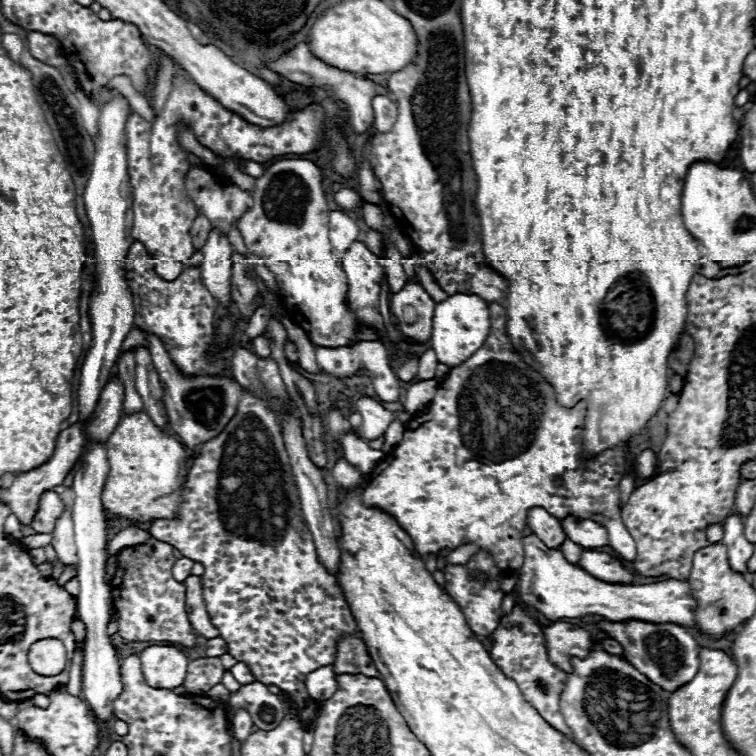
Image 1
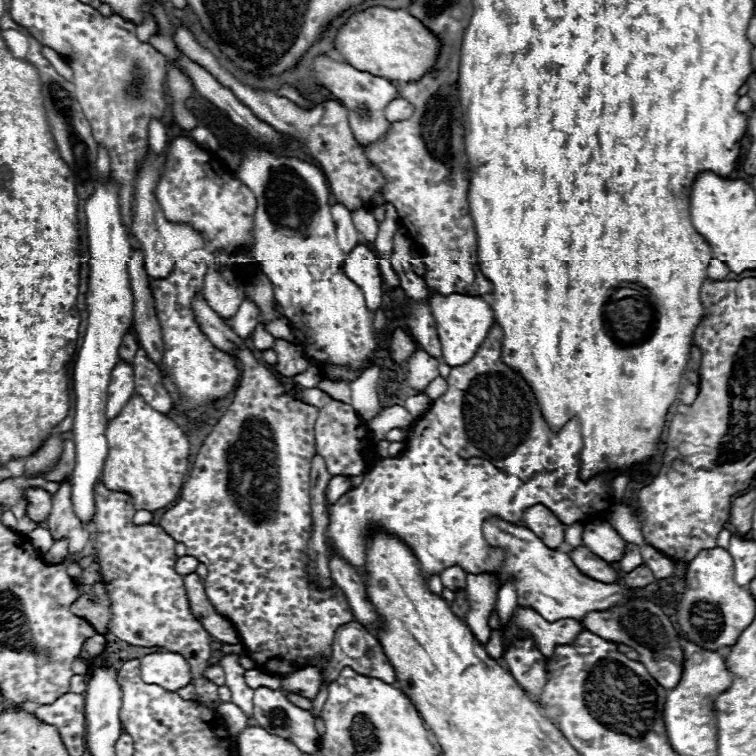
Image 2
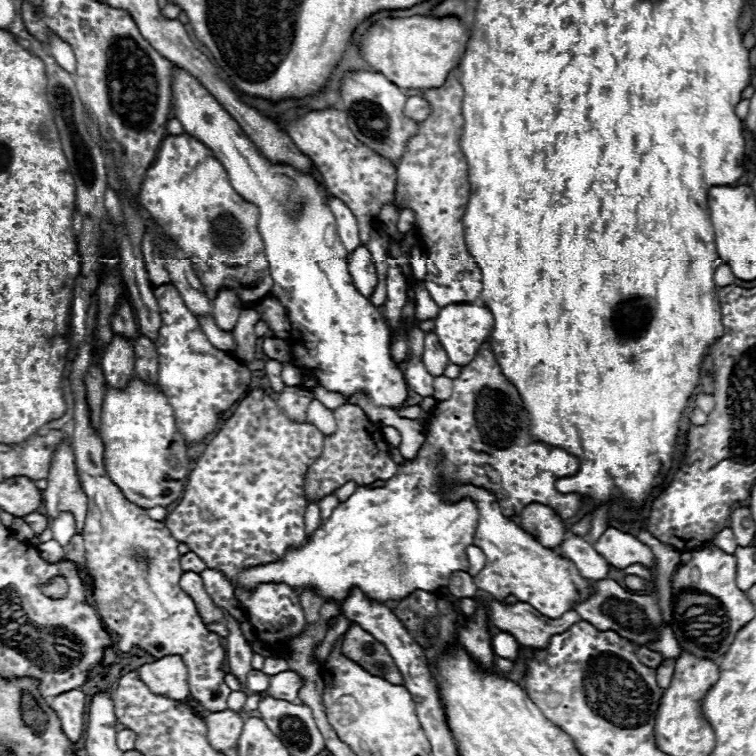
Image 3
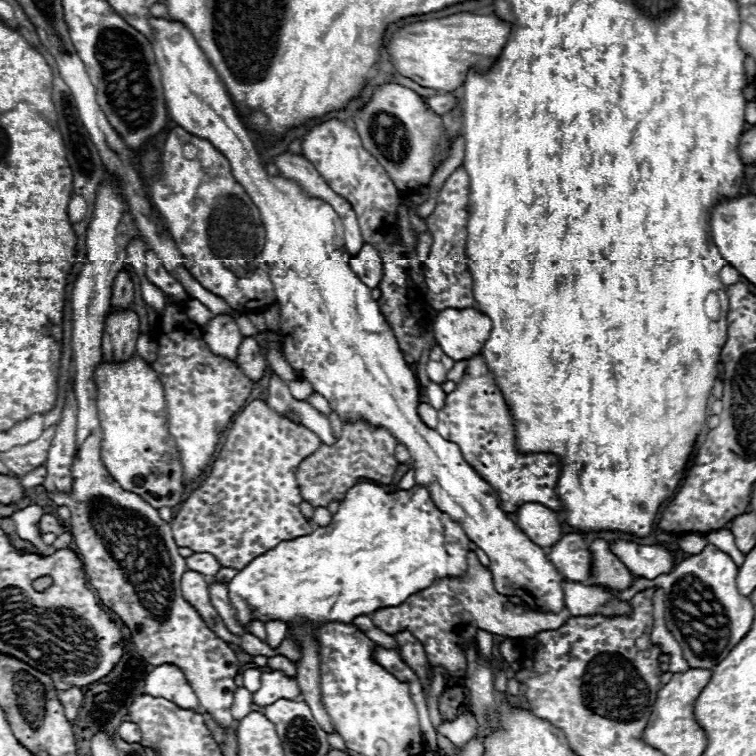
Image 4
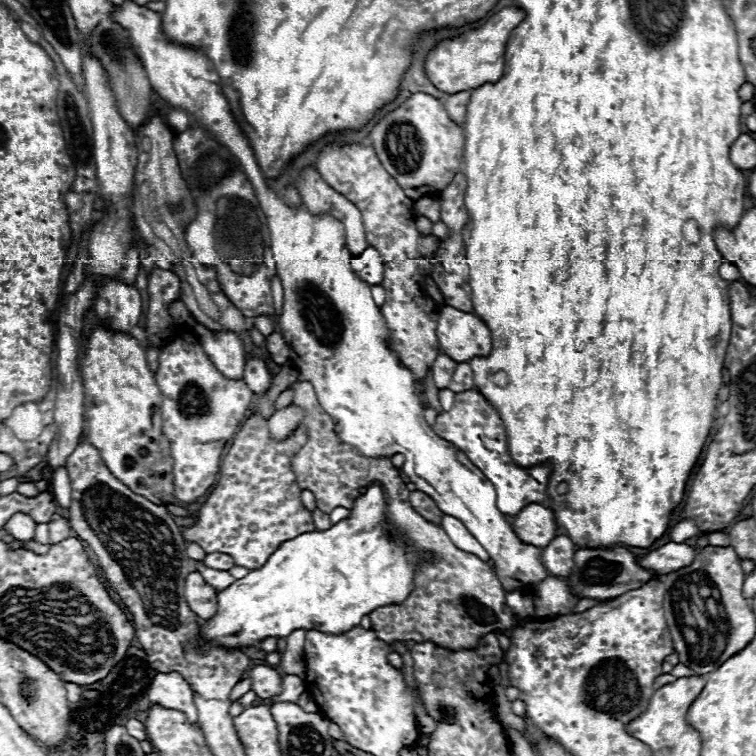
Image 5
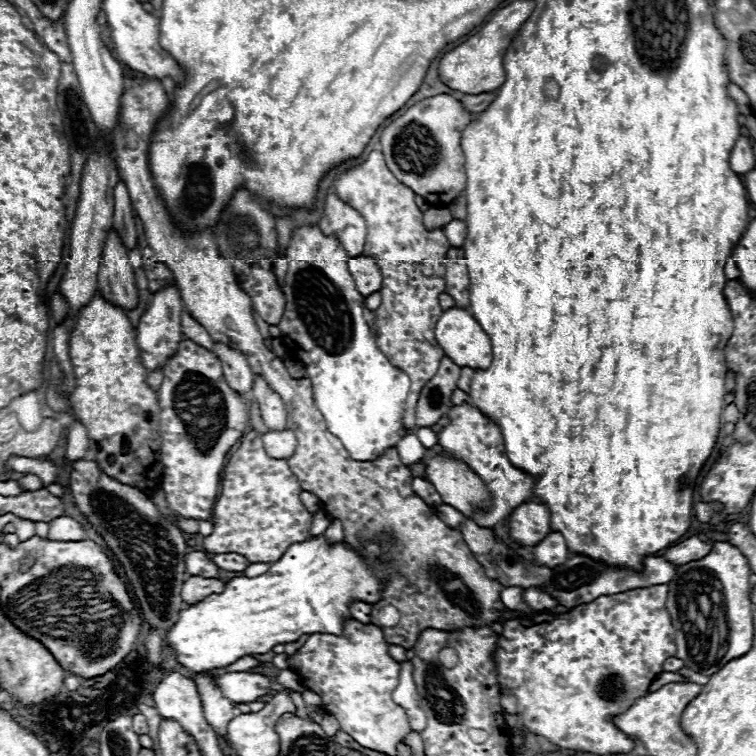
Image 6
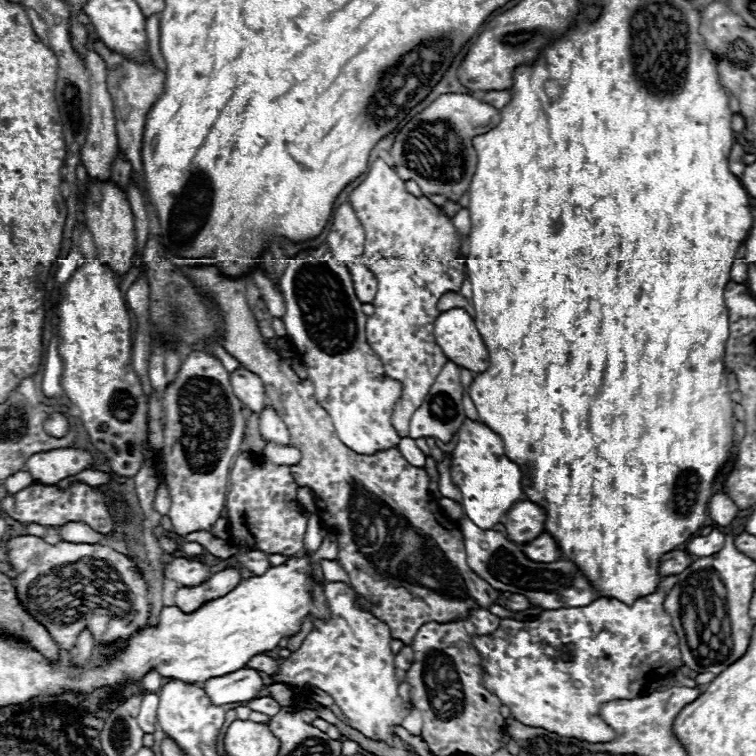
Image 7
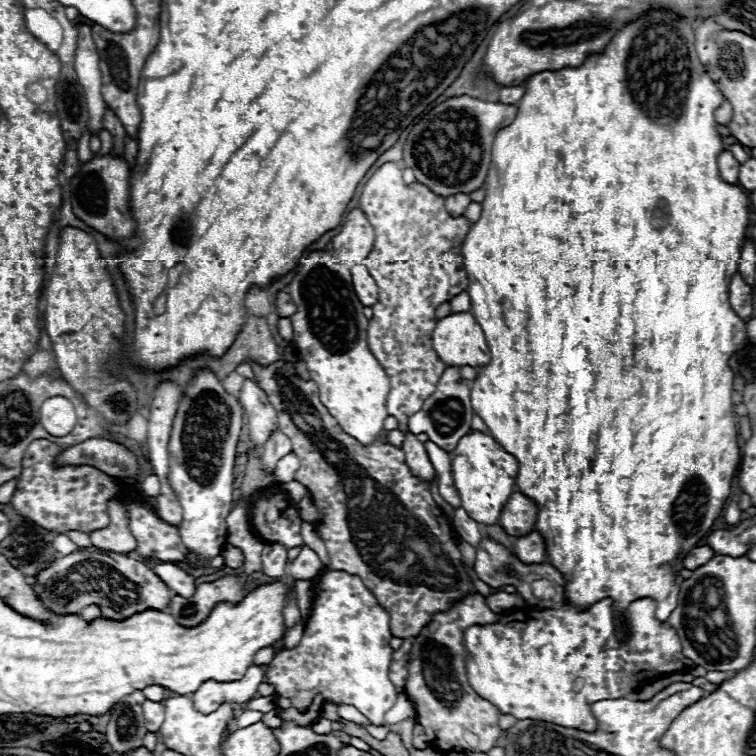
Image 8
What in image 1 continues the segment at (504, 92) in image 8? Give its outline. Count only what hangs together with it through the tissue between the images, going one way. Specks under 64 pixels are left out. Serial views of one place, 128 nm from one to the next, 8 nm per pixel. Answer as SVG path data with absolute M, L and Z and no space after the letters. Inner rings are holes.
M376 94L376 98L372 98L372 110L374 110L372 128L380 134L388 132L392 128L392 124L396 122L396 116L398 116L396 102L390 102L390 98L386 98L382 94Z

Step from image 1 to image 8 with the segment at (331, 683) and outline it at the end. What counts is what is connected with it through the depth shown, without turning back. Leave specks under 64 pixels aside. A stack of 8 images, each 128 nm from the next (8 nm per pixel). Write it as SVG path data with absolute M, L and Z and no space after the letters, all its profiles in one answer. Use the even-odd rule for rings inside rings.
M252 664L240 680L204 682L204 686L200 686L200 690L196 690L196 694L192 694L194 706L200 712L208 714L208 712L214 712L224 702L244 704L244 702L254 698L256 690L262 682L264 682L264 670L260 666Z

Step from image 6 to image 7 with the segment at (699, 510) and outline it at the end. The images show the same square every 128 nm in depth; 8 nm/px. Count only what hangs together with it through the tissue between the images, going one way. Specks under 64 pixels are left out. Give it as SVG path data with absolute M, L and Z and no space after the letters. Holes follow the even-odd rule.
M714 494L708 502L708 516L718 526L728 526L738 514L738 506L724 494Z

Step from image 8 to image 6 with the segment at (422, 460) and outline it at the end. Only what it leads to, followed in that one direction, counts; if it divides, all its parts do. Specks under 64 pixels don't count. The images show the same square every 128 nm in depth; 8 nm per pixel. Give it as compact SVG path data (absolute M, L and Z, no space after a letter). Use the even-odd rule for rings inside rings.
M414 434L400 440L400 444L398 444L398 456L400 456L400 460L406 466L418 462L422 458L422 454L424 454L424 446L420 444L420 440Z

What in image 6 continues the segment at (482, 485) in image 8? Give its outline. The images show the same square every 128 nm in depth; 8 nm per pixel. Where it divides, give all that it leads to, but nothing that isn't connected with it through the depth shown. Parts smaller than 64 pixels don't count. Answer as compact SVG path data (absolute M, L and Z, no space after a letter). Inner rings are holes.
M472 404L452 406L452 410L448 412L448 424L438 434L438 444L444 446L444 450L448 450L452 456L462 458L484 480L486 488L492 494L492 510L486 516L490 526L510 516L520 504L528 502L534 496L532 476L524 474L522 470L512 466L512 462L508 462L508 456L504 454L504 440L500 428L488 416L480 414L476 406Z

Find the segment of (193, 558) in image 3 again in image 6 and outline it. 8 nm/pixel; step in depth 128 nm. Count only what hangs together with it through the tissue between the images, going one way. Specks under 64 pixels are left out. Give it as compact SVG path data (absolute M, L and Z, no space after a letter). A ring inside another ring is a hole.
M214 554L212 556L212 562L216 562L216 566L220 566L222 570L228 570L228 572L242 572L250 562L240 556L240 554Z

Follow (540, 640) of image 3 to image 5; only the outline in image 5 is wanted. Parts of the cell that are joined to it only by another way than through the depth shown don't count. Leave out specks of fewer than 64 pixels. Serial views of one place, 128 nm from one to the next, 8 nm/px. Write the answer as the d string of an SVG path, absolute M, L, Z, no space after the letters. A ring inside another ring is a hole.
M308 382L294 384L292 402L306 410L306 418L302 424L308 428L310 434L306 446L292 458L292 470L296 474L300 490L310 490L314 494L316 508L326 514L332 512L336 506L352 508L352 502L362 492L362 488L378 484L386 490L388 518L392 518L400 526L400 530L408 532L412 544L416 544L422 550L432 550L440 556L440 562L424 566L418 572L414 592L400 606L390 604L370 612L372 630L380 640L388 644L394 640L414 640L414 642L432 640L436 642L436 646L456 652L476 648L480 638L484 638L484 634L490 634L494 630L508 632L520 626L516 614L506 604L506 592L500 586L492 568L476 554L468 554L456 548L448 538L448 534L442 530L442 526L434 526L414 512L414 508L408 502L410 492L406 490L406 484L400 478L398 468L394 468L388 458L364 458L358 450L348 446L346 442L336 440L336 434L332 430L334 422L318 404L312 384Z

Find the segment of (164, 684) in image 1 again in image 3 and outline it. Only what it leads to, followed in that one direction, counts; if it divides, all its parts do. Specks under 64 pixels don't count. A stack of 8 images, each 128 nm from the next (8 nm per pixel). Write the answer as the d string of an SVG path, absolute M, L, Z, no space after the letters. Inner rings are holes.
M180 656L156 658L150 664L140 666L140 680L156 694L172 700L188 698L188 674Z

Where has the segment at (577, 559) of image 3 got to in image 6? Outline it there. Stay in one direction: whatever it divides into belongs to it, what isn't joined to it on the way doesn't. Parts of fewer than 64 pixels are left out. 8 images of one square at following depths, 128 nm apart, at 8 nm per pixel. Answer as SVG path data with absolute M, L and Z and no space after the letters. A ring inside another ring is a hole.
M550 532L540 544L536 544L532 548L532 552L534 552L538 564L544 564L548 568L556 568L572 556L572 552L568 550L566 540L560 532Z

